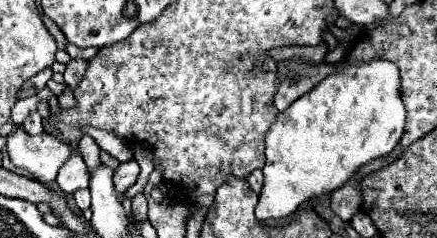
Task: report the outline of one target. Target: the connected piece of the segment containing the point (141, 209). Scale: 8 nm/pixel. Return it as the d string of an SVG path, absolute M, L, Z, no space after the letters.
M137 194L137 196L133 198L133 218L135 218L137 222L149 220L149 218L147 218L147 198L145 198L145 194Z

